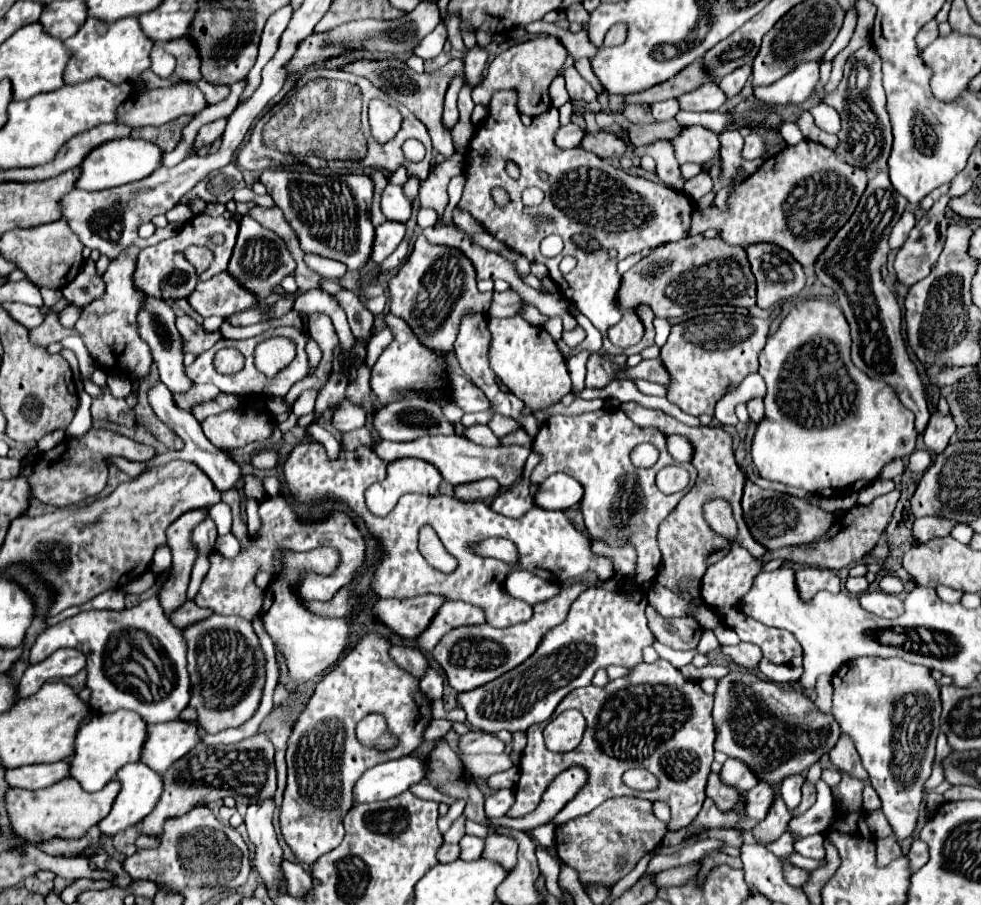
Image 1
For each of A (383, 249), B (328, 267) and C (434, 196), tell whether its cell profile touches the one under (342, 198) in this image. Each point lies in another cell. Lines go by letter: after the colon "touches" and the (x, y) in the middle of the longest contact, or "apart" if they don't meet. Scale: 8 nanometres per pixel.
A: touches (372, 243)
B: touches (328, 258)
C: apart

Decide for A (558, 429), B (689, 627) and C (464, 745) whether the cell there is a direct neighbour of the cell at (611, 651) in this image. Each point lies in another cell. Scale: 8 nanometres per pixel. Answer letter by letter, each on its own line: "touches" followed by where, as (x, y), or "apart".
A: touches (636, 596)
B: touches (647, 621)
C: touches (482, 730)

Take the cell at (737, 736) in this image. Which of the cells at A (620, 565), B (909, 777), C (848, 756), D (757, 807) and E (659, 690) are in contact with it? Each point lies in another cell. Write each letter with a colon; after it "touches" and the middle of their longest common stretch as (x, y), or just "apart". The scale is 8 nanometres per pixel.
A: apart
B: touches (837, 723)
C: touches (835, 743)
D: touches (770, 784)
E: touches (713, 721)

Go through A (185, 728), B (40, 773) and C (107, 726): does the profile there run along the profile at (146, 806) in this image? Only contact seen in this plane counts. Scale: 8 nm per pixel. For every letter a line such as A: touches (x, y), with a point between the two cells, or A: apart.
A: touches (149, 767)
B: apart
C: touches (123, 766)

